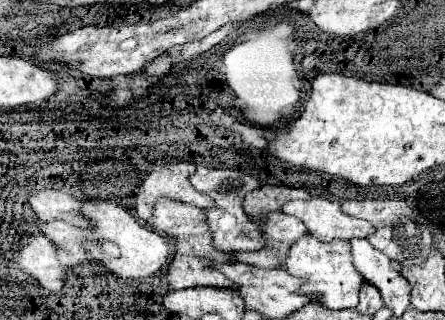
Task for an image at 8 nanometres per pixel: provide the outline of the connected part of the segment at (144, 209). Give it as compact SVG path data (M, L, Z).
M190 162L164 164L152 170L140 186L140 192L136 198L136 214L144 222L150 222L154 206L160 198L194 204L198 208L212 208L214 200L202 192L196 192L190 186L190 174L194 174L194 170L196 166Z

